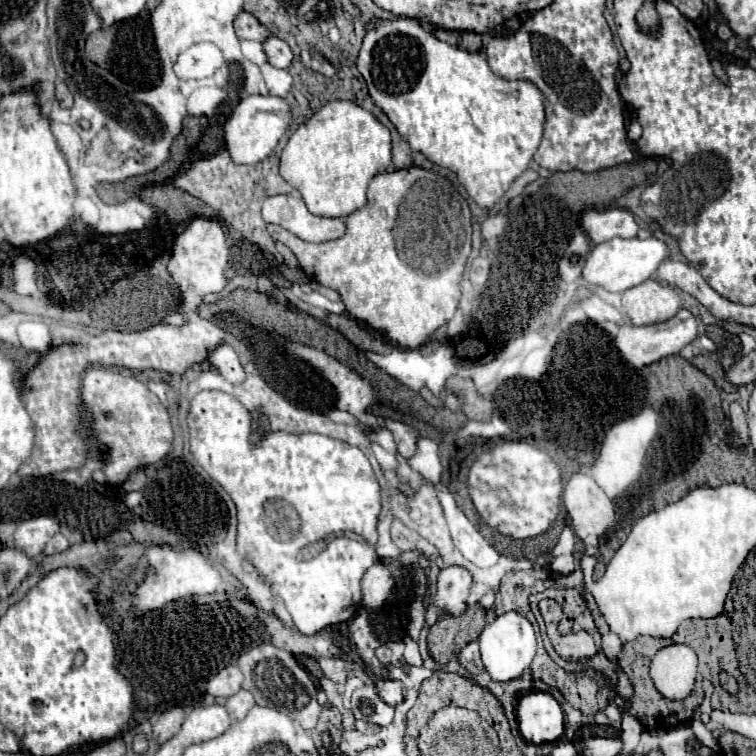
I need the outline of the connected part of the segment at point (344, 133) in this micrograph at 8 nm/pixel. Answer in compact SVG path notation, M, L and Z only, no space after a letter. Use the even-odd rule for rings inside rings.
M330 101L318 109L306 123L302 123L288 139L286 149L280 155L280 175L288 181L306 201L308 211L322 217L348 217L366 203L366 189L374 175L384 173L392 163L392 139L388 127L384 127L370 111L362 109L354 101Z

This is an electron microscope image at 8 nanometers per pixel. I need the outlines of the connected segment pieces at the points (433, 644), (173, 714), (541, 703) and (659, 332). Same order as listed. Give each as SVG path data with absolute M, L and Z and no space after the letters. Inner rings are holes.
M472 605L466 609L464 615L452 619L452 617L440 617L428 631L428 651L430 651L430 657L440 663L440 665L446 665L452 657L456 657L460 653L462 647L466 647L470 641L476 641L478 635L482 633L486 625L486 611L482 605Z
M172 707L168 711L164 711L158 721L152 727L152 737L158 745L166 743L172 735L176 735L176 731L180 731L180 725L184 721L184 711L180 707Z
M526 693L516 703L520 735L528 743L558 741L562 737L562 709L550 693Z
M680 309L672 319L656 325L626 325L620 329L620 333L614 337L614 347L620 351L622 359L630 363L636 369L642 369L646 365L652 365L668 355L680 353L688 343L692 343L698 337L698 325L694 315L688 309Z

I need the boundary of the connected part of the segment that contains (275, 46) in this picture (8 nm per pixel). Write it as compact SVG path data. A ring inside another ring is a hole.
M274 35L270 39L266 39L264 43L264 51L268 55L268 61L278 67L278 69L288 69L292 59L294 59L294 53L290 49L288 43L284 43L282 39L276 39Z

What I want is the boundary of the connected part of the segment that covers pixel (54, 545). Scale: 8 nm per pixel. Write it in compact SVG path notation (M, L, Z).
M56 533L56 535L46 543L44 553L46 553L46 555L54 555L54 553L62 553L62 551L66 551L68 547L70 547L68 539L66 539L62 533Z

